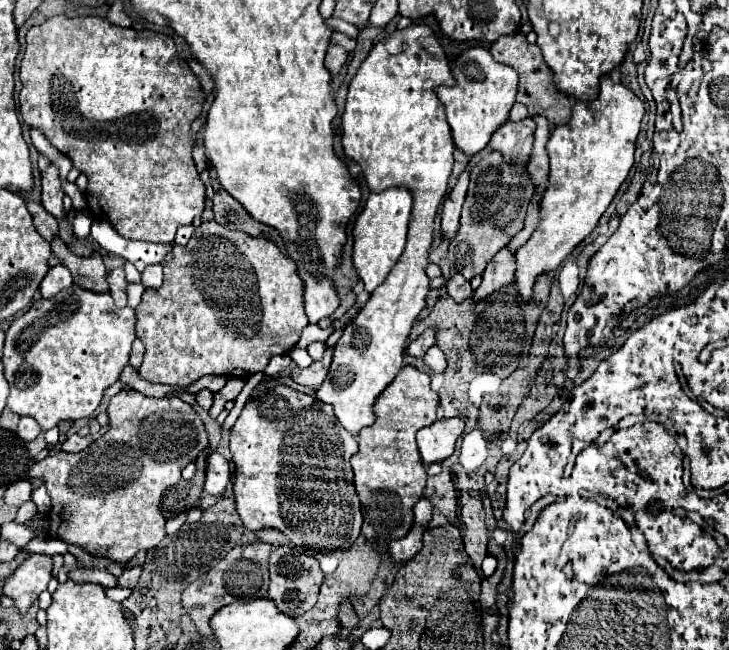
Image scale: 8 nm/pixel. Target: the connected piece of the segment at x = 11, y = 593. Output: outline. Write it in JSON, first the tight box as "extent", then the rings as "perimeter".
{"extent":[3,554,53,614],"perimeter":[[[31,554],[17,566],[11,580],[3,588],[3,594],[13,598],[13,606],[17,612],[25,614],[37,600],[37,596],[47,590],[51,570],[53,558],[49,554]]]}

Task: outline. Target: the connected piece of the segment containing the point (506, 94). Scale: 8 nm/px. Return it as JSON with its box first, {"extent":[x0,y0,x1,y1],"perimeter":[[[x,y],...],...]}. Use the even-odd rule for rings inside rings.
{"extent":[437,46,519,156],"perimeter":[[[481,46],[467,48],[459,56],[455,56],[451,74],[457,84],[449,88],[437,88],[437,96],[445,104],[447,122],[451,126],[457,148],[461,148],[467,156],[473,156],[489,144],[497,126],[509,120],[509,110],[515,104],[519,76],[511,66],[495,62],[491,52]]]}

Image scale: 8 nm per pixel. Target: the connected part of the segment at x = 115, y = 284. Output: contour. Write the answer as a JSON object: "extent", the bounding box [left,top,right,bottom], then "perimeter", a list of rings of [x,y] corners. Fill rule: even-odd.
{"extent":[107,268,127,306],"perimeter":[[[115,268],[107,274],[107,282],[109,282],[109,288],[111,288],[111,296],[113,300],[117,302],[117,306],[127,306],[127,296],[125,296],[125,286],[127,286],[127,280],[125,280],[125,272],[123,268]]]}

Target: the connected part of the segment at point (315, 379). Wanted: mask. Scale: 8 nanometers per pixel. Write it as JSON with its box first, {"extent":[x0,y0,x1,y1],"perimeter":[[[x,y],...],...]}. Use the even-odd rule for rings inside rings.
{"extent":[291,348,333,390],"perimeter":[[[327,348],[327,350],[325,350],[325,356],[323,356],[319,362],[313,362],[313,364],[307,366],[307,368],[295,368],[295,370],[291,372],[291,378],[293,378],[297,384],[303,384],[303,386],[309,386],[309,388],[317,390],[317,386],[321,386],[323,380],[327,378],[327,374],[329,374],[331,358],[333,358],[333,348]]]}

